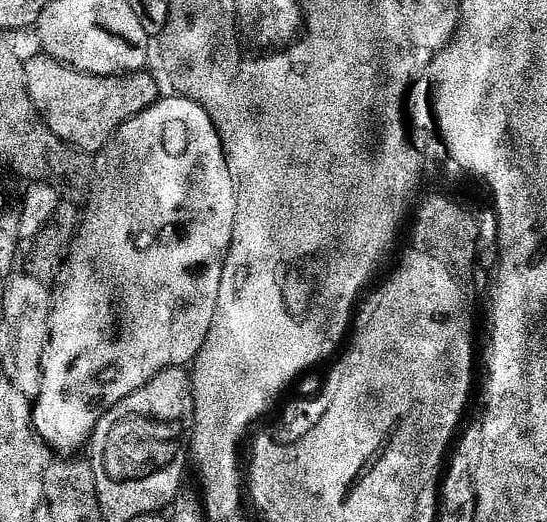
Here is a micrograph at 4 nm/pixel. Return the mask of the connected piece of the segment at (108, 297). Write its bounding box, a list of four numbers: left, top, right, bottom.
[32,94,234,452]

